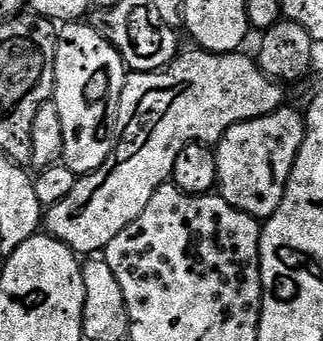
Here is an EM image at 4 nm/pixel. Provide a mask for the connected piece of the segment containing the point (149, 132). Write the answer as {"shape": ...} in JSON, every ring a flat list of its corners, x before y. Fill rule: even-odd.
{"shape":[[192,50,193,52,182,51,176,60,170,62,166,68,160,68,154,72,129,72,125,77,125,85,123,86,123,94,119,98,119,106,117,107,116,127,119,129,119,135,116,137,113,153,107,158,107,162,103,162,103,166,99,166,99,170,89,173,87,176,78,179,75,190,71,190,71,194,67,194,67,198,63,198,63,202,59,202,55,206,51,206,43,217,43,228,48,235,53,236,59,242,63,242,68,248,73,249,78,254,101,254,111,242,111,238,115,238,115,234,119,234,119,230,123,230,127,226,131,226,131,222,135,222,135,218,139,218,139,214,143,214,143,210,147,206,147,202,151,202,151,194,159,187,166,183,173,175,173,167,175,166,175,158,179,158,179,150,183,150,185,144,208,144,216,146,220,144,227,130,231,130,231,126,242,124,248,120,255,118,263,118,267,114,277,111,282,107,285,92,278,81,273,80,257,63,252,55,244,56,244,51,235,52,203,52,200,50]]}

